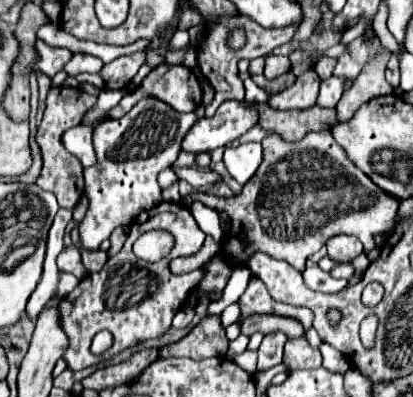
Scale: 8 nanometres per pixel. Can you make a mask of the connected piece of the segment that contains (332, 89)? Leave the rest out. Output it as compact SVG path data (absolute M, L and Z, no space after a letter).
M328 77L320 85L320 95L318 95L318 105L322 107L334 107L344 93L344 77Z

